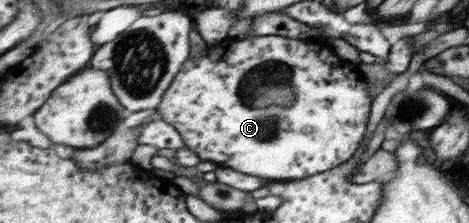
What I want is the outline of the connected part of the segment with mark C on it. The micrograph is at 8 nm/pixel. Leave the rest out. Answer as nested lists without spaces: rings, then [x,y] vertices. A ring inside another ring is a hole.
[[[259,36],[259,38],[241,40],[241,42],[227,42],[227,46],[207,46],[201,56],[190,56],[184,62],[183,70],[175,76],[175,80],[162,96],[159,111],[162,119],[173,125],[182,134],[186,147],[196,152],[201,160],[207,160],[217,166],[229,167],[243,174],[292,183],[294,180],[301,180],[334,169],[351,157],[357,156],[362,145],[361,140],[367,130],[369,116],[371,116],[372,99],[366,76],[360,72],[357,64],[343,60],[332,49],[327,50],[327,46],[321,48],[317,44],[307,44],[307,42],[295,40],[295,38]]]

